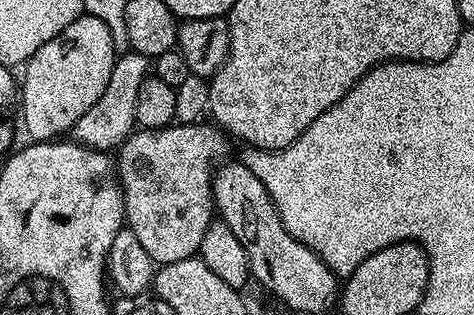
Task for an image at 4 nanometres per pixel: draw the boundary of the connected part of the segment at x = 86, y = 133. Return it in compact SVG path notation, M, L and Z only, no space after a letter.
M129 51L116 55L112 81L101 98L93 103L85 114L75 118L73 127L74 143L84 144L86 148L97 148L105 153L118 149L136 131L137 90L149 75L148 57Z

